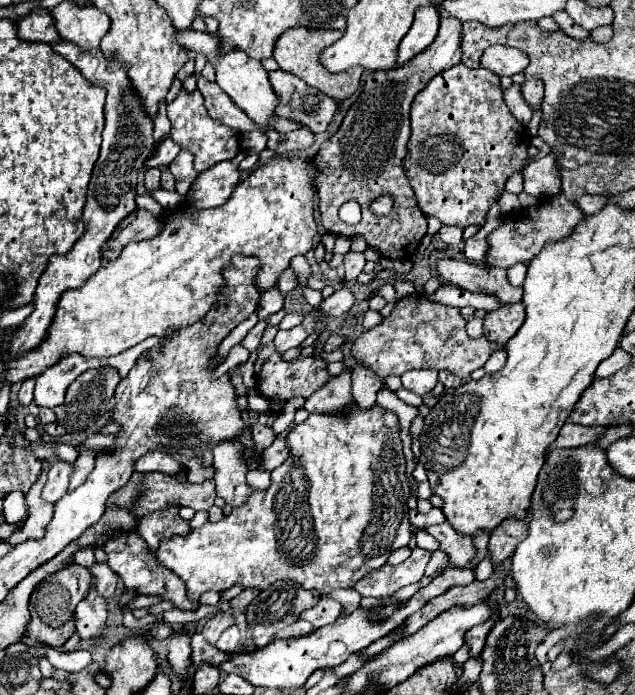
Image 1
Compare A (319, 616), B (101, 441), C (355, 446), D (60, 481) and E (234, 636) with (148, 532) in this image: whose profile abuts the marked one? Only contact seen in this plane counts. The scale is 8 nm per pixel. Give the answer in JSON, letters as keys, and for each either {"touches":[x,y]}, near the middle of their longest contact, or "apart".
{"A":"apart","B":"apart","C":{"touches":[170,537]},"D":"apart","E":"apart"}

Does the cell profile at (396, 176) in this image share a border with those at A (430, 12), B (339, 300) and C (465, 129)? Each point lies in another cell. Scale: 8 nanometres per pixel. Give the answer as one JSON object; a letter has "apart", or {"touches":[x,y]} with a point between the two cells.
{"A":{"touches":[429,44]},"B":"apart","C":{"touches":[409,137]}}

